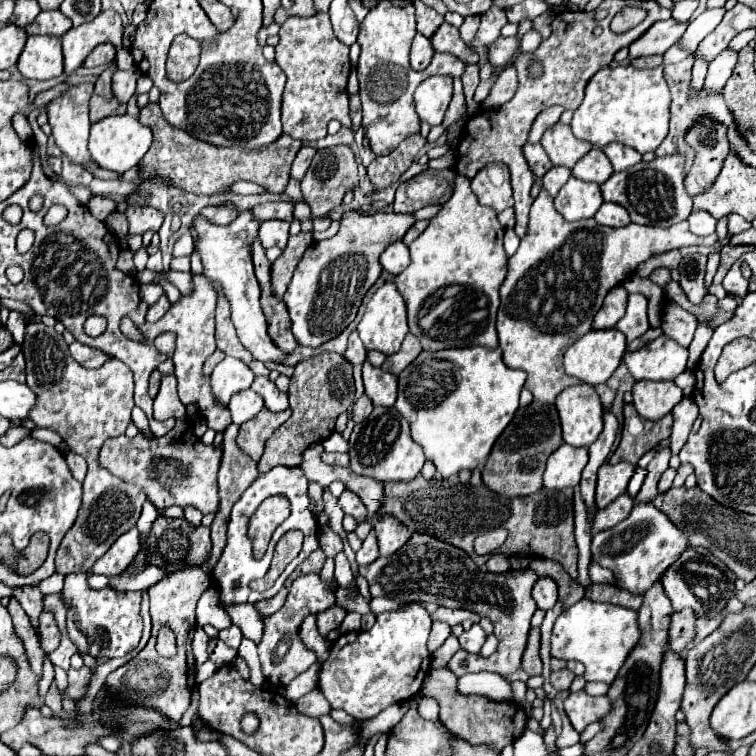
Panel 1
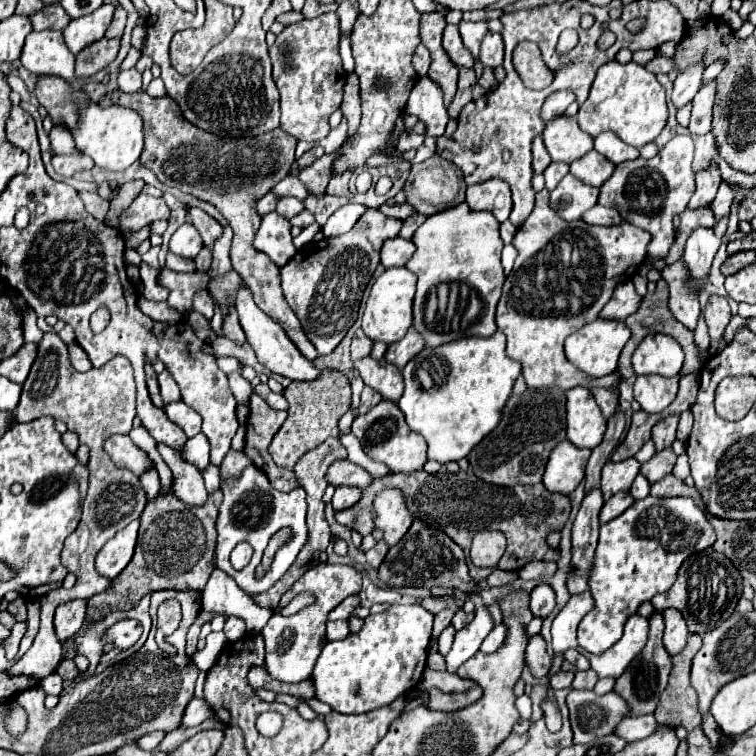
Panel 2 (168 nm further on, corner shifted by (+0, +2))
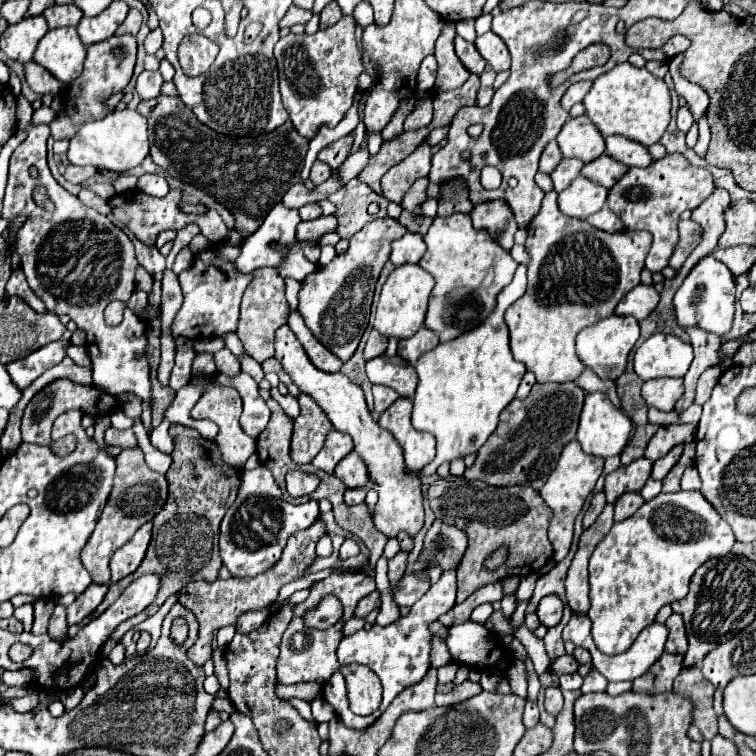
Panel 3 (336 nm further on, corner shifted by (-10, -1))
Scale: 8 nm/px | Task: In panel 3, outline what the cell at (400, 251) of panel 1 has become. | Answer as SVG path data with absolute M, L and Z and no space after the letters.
M406 233L402 239L392 243L390 261L398 267L404 263L418 263L426 253L426 245L418 233Z

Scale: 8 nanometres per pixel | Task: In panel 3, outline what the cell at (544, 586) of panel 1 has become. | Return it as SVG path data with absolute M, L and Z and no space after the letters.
M548 595L540 601L538 605L538 617L540 617L540 623L544 627L554 627L560 623L562 619L562 611L564 611L564 603L558 599L558 595Z

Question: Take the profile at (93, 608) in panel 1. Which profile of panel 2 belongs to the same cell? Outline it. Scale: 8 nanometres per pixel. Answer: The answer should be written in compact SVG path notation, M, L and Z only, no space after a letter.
M120 620L116 624L112 624L106 634L104 634L104 642L114 644L114 648L118 650L126 650L130 646L134 646L142 636L142 624L138 620Z

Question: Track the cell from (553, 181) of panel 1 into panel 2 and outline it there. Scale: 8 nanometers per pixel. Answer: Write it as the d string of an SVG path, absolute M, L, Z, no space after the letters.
M552 162L546 170L544 170L544 178L546 178L546 188L554 190L558 186L558 182L568 174L568 164L560 164L560 162Z

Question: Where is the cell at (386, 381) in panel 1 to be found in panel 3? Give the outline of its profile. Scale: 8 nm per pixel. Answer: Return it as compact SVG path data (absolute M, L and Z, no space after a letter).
M380 355L376 359L370 359L366 363L366 373L370 383L392 387L394 391L398 391L400 397L412 397L418 385L416 369L398 355L394 357Z

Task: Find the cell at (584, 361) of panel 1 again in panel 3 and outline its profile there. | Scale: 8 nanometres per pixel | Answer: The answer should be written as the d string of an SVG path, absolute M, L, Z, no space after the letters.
M610 315L590 327L584 327L578 337L576 337L576 351L580 361L590 367L598 377L604 379L612 379L616 381L620 377L620 373L624 373L626 369L626 361L628 361L628 353L634 347L634 343L640 337L640 327L638 321L634 317L620 317L620 315Z

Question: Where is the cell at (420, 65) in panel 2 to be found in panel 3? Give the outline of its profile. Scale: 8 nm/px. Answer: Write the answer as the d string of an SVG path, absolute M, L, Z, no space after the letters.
M428 55L422 65L420 65L420 71L418 71L418 89L424 89L424 91L430 91L434 87L434 77L436 77L436 59L432 55Z

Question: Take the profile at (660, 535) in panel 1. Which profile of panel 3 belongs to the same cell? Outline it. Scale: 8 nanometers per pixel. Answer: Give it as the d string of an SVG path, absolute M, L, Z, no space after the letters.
M698 491L660 493L646 501L632 517L614 523L608 535L596 545L590 575L592 637L606 655L630 649L638 633L654 623L656 613L688 593L690 577L712 557L730 553L736 537L730 525Z

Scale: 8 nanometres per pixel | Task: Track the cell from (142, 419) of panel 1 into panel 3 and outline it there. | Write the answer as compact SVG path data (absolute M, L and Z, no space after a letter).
M115 409L110 414L110 421L114 428L124 430L134 426L134 418L126 417L120 409Z

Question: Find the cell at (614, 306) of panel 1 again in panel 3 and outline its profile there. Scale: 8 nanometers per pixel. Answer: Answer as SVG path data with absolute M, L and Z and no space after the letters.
M638 285L618 303L616 313L632 315L640 321L640 319L646 319L654 311L654 307L658 305L658 299L660 295L652 285Z

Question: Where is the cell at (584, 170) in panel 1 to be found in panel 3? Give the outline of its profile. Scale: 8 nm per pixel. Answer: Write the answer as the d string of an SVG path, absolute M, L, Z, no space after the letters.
M600 155L598 159L594 159L582 167L582 175L586 179L590 179L606 189L610 189L626 171L628 171L628 167L624 163L614 161L608 155Z

